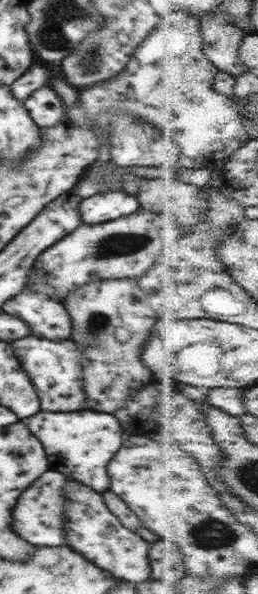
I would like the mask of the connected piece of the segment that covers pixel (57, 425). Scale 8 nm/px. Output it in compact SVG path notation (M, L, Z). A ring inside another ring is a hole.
M39 412L29 418L29 430L41 440L47 458L49 470L57 470L71 480L79 480L99 493L109 488L107 462L121 448L121 424L113 414L103 412Z

